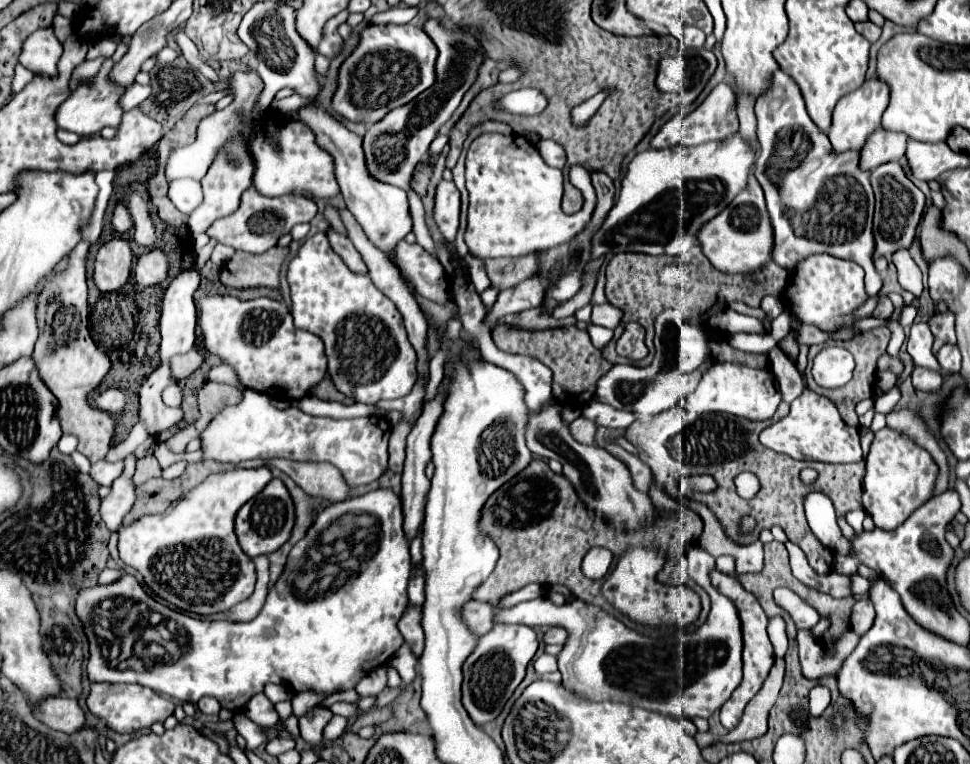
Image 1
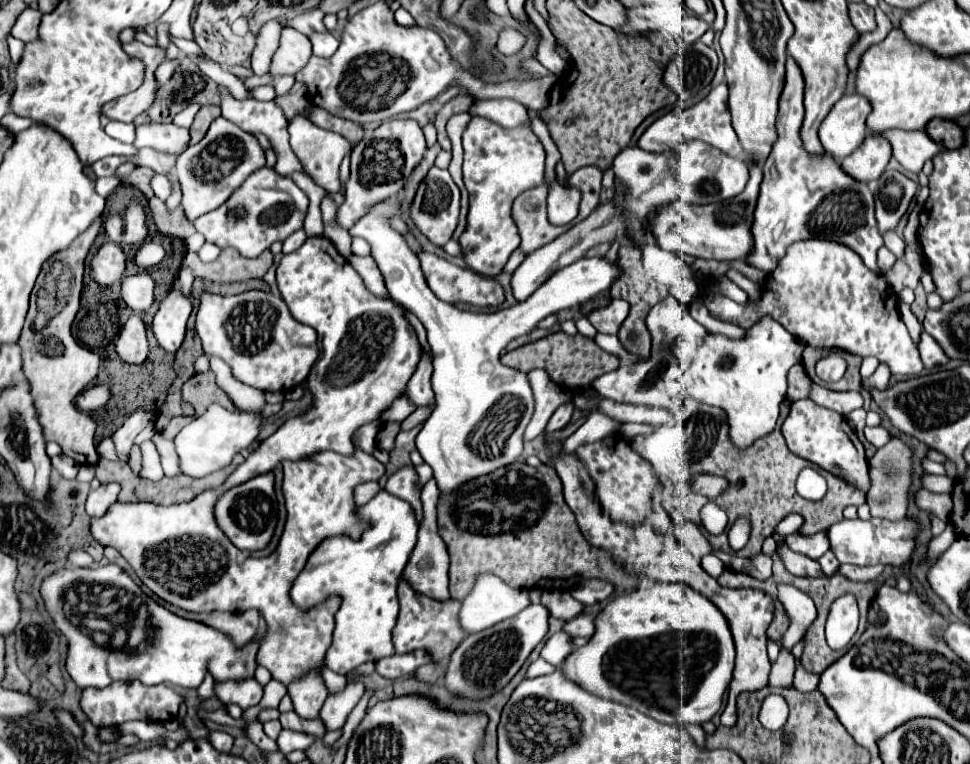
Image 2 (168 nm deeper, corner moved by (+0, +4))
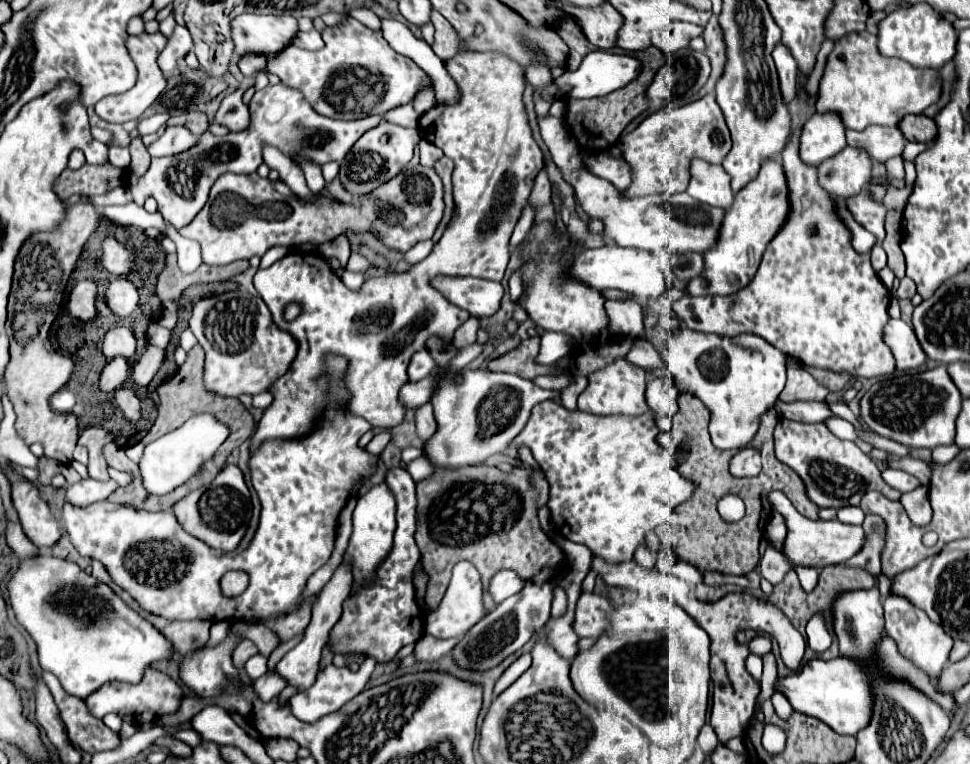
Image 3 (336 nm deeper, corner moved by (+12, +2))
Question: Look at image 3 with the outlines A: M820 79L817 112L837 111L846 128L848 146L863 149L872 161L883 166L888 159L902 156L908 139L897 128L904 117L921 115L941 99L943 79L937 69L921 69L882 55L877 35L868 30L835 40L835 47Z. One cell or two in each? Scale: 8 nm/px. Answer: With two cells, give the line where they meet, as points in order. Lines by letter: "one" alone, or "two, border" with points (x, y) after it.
A: two, border (896, 127), (870, 124), (861, 130), (851, 128), (846, 130)

